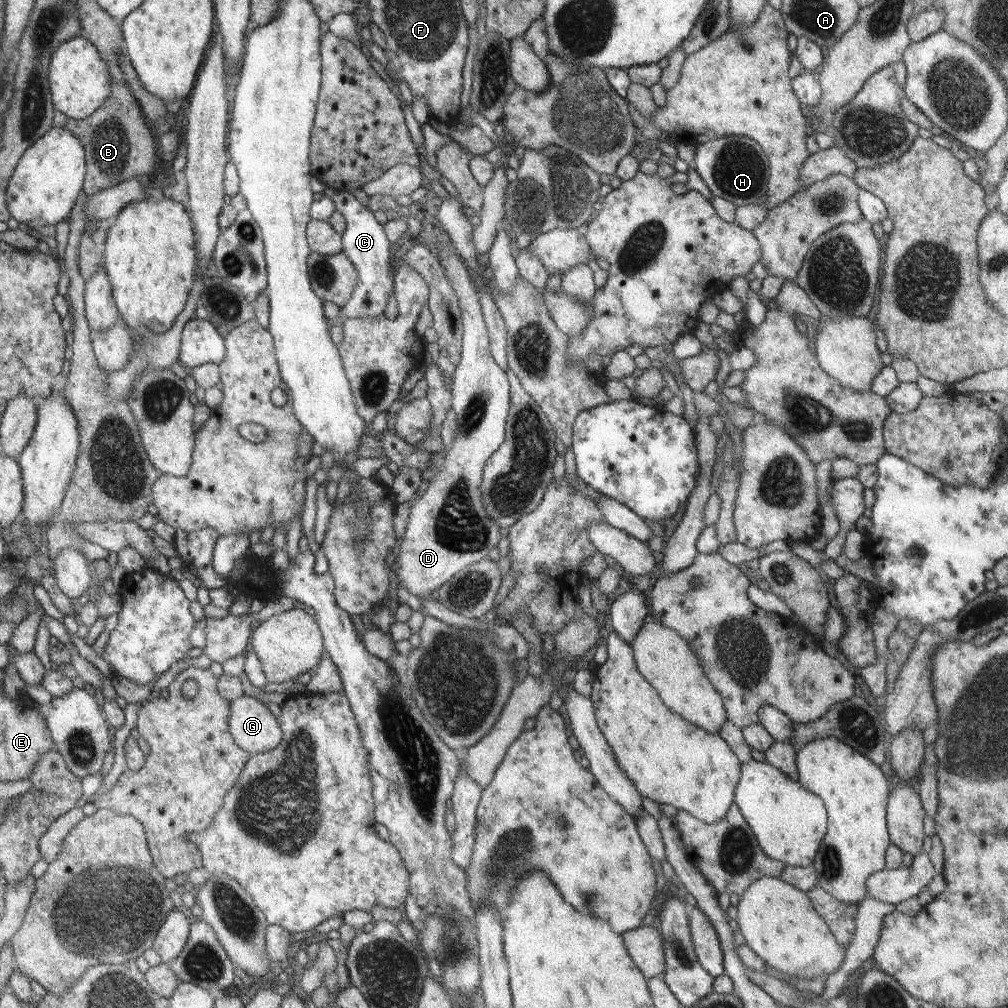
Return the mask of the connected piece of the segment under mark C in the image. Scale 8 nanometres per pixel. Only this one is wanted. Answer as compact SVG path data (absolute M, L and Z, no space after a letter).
M326 186L324 197L330 198L335 210L344 215L346 229L341 236L342 252L353 262L357 270L357 285L347 303L341 308L343 314L330 320L330 336L336 346L343 339L343 322L346 319L369 319L384 315L388 296L393 292L393 274L390 272L390 244L384 227L376 221L372 211L363 206L350 191L341 191Z

